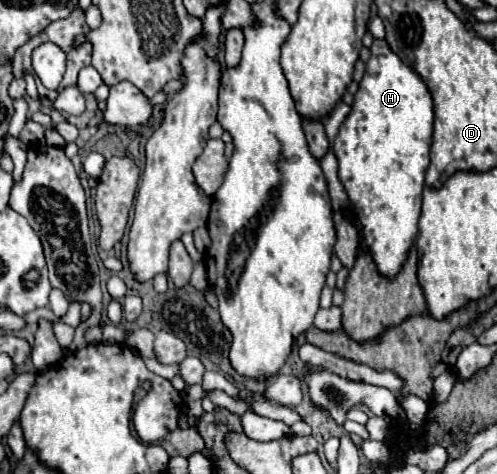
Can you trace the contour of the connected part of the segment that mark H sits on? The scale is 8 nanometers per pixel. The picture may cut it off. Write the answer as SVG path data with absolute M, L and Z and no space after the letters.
M374 40L370 52L372 54L366 62L366 74L354 96L352 112L342 122L332 150L338 160L338 178L348 194L350 210L362 226L358 254L370 254L380 274L384 278L394 278L400 272L400 266L406 262L418 234L424 174L430 164L434 107L432 96L422 78L410 66L400 62L386 40Z

